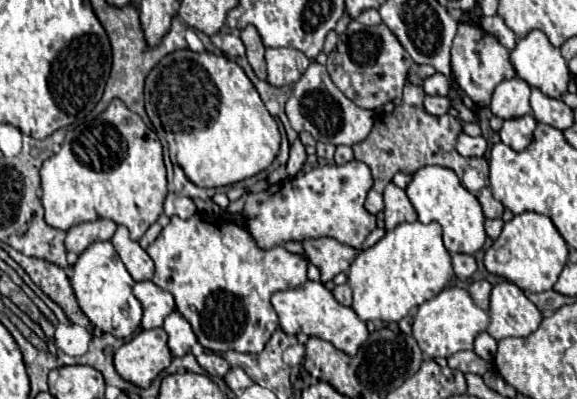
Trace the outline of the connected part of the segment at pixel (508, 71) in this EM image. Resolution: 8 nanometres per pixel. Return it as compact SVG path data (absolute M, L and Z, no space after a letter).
M460 23L458 33L454 37L452 45L452 73L456 85L476 103L482 107L490 105L490 97L496 89L496 85L504 79L516 77L514 65L510 63L510 53L506 47L502 47L496 37L482 31L480 25L472 23Z

